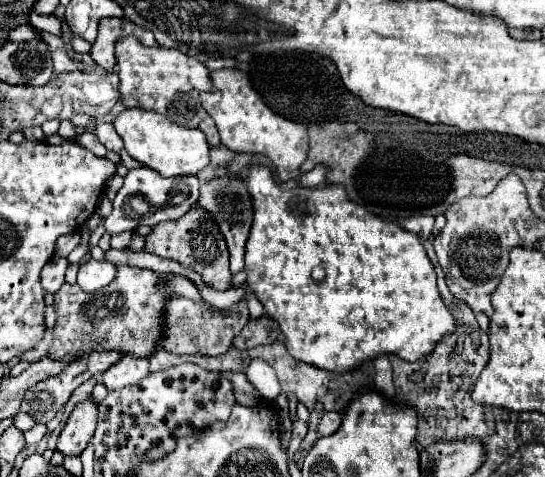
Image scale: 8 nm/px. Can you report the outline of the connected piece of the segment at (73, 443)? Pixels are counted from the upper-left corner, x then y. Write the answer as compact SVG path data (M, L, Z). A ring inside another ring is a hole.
M90 395L86 403L78 403L78 407L74 407L74 411L70 413L66 427L58 437L56 449L62 451L64 455L80 455L94 435L96 419L98 419L98 403Z

